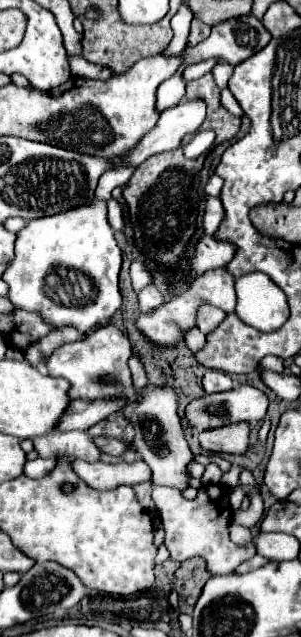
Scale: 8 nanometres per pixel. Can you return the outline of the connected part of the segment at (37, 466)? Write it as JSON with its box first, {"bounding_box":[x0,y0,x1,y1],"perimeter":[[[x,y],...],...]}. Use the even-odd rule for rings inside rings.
{"bounding_box":[24,458,56,478],"perimeter":[[[36,458],[36,460],[28,460],[24,466],[24,474],[28,478],[42,478],[46,474],[50,474],[50,470],[54,470],[56,460],[44,460],[44,458]]]}

